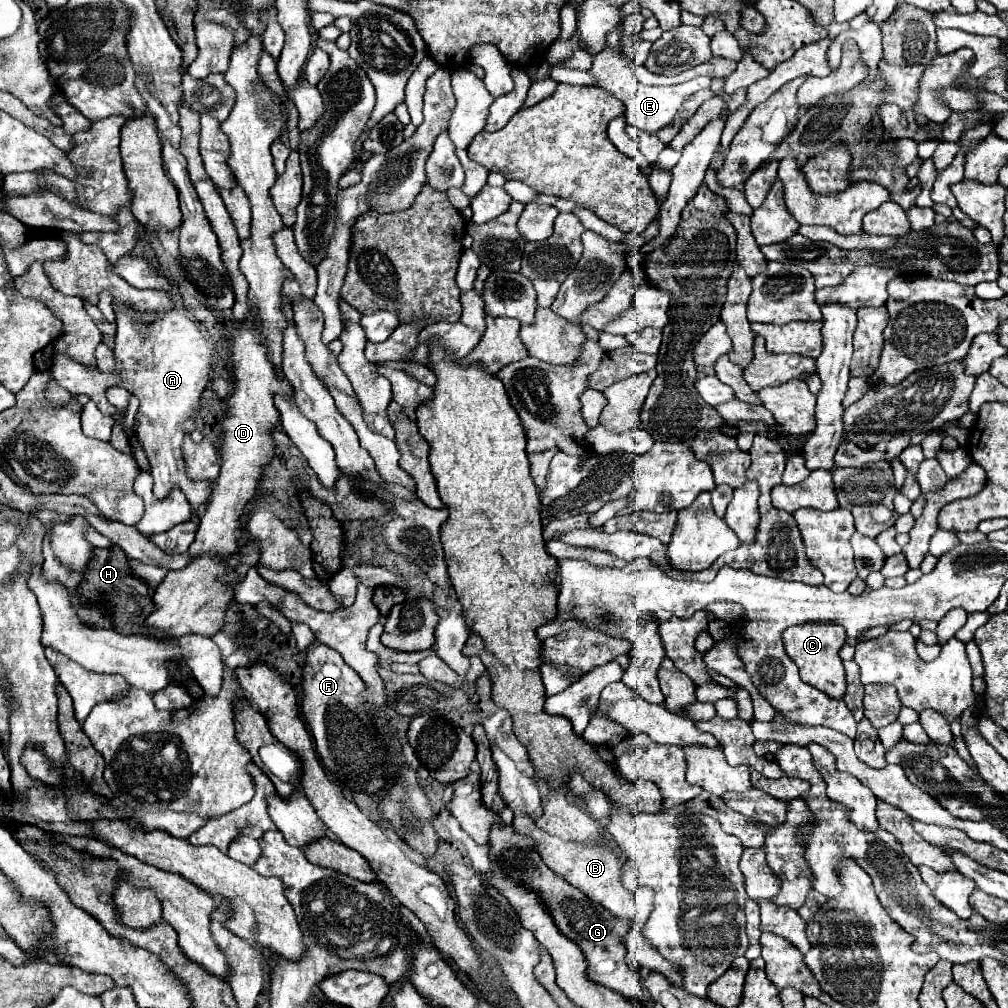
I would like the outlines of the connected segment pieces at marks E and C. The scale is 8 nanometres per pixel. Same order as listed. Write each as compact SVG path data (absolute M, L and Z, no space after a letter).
M619 28L613 30L609 36L607 36L607 50L599 52L595 58L593 58L593 66L591 66L591 74L595 78L595 86L597 88L603 88L605 92L617 96L623 106L625 106L625 118L629 124L645 130L645 132L651 132L651 134L657 134L661 128L669 126L677 114L677 110L681 108L681 104L685 102L685 98L689 98L691 94L699 92L705 88L711 86L711 78L702 76L695 79L683 82L683 84L677 84L677 86L645 86L641 84L633 70L629 68L629 62L615 56L611 52L611 48L615 48L615 44L619 44Z
M801 624L791 626L783 632L785 650L789 658L799 666L801 678L831 698L843 698L845 694L845 670L839 656L839 650L843 648L845 640L845 628L835 624Z

